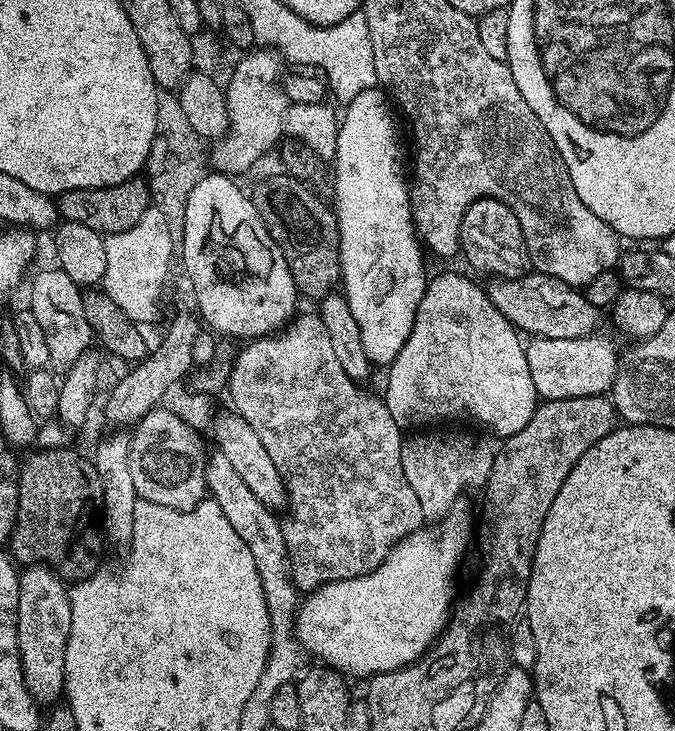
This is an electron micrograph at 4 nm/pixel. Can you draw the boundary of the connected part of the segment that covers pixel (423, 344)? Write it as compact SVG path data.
M440 272L437 276L435 273L429 279L426 290L422 294L422 302L418 302L418 314L414 318L414 330L410 330L410 338L406 338L406 346L402 346L398 358L394 358L394 362L387 365L386 368L388 385L385 386L384 392L382 391L382 399L390 410L390 418L394 418L394 422L398 422L401 430L408 430L411 424L428 426L431 425L428 424L431 420L448 420L451 416L469 416L470 419L485 424L489 428L489 430L487 429L489 433L497 432L497 437L503 438L518 434L518 430L522 430L522 426L526 426L526 422L530 422L538 403L534 378L530 378L530 362L526 362L526 354L524 353L526 344L523 339L521 341L520 339L522 339L521 333L506 319L502 310L498 310L498 306L494 306L494 302L489 298L483 287L479 288L470 277L463 276L460 272Z

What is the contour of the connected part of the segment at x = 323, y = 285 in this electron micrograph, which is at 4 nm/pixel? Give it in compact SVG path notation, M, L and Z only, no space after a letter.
M279 174L268 176L254 191L256 209L278 250L288 263L290 274L301 297L309 296L318 302L325 294L341 283L340 279L340 235L336 218L328 208L311 192L305 181L294 176Z

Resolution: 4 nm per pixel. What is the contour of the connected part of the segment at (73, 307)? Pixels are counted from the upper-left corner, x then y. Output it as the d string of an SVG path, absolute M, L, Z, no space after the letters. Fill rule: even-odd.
M51 266L40 272L32 280L32 304L30 311L38 318L42 334L46 334L46 346L50 346L50 361L53 365L61 364L66 370L78 358L82 358L94 344L92 327L86 322L84 313L84 292L81 285L70 282L69 276L59 266Z

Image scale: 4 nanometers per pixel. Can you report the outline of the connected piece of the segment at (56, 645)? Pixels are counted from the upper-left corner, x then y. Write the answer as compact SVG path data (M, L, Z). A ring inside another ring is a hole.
M28 566L20 572L16 629L26 690L37 704L55 705L64 694L66 642L70 638L70 602L65 581L51 568Z

